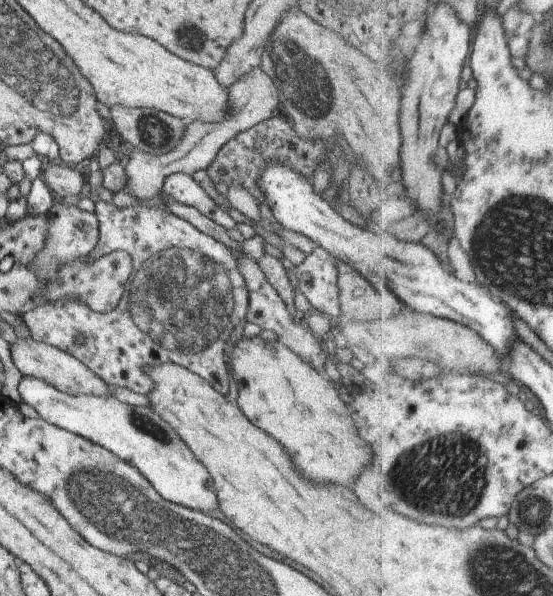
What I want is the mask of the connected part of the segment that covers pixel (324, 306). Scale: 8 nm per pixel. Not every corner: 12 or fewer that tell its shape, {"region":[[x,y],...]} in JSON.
{"region":[[315,247],[292,267],[297,289],[324,317],[341,315],[336,260]]}

